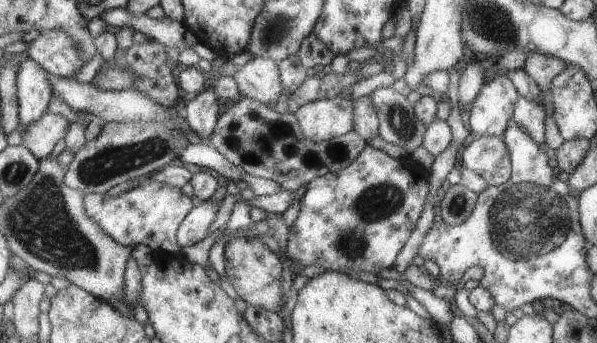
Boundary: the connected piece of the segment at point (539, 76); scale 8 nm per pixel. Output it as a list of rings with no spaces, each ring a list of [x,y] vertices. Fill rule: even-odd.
[[[533,50],[526,54],[523,70],[536,82],[541,93],[544,93],[548,113],[551,111],[550,94],[546,94],[546,92],[548,92],[548,88],[550,88],[551,81],[560,74],[564,68],[566,68],[566,63],[552,56],[544,55]]]

